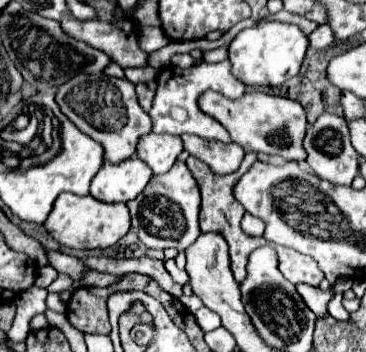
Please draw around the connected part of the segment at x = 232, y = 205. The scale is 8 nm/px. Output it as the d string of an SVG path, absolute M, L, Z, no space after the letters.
M252 151L246 153L246 157L244 157L240 169L234 171L234 173L228 173L228 175L218 175L218 173L214 173L214 171L210 171L210 167L206 167L204 161L200 161L200 159L196 159L196 157L188 157L188 161L186 161L186 165L188 165L188 169L192 171L192 175L194 175L194 179L196 179L198 187L200 187L200 193L202 193L200 229L202 229L202 233L206 233L206 231L218 231L218 233L224 235L224 239L226 239L228 245L230 245L232 273L234 273L234 279L236 279L238 283L242 283L242 281L246 279L246 265L248 265L250 253L252 253L254 249L258 249L258 247L270 243L270 241L266 241L264 237L250 237L250 235L246 235L246 233L240 229L240 219L242 219L242 215L244 215L244 207L242 207L242 205L234 199L234 195L232 195L234 185L236 185L238 179L250 169L250 165L252 165L254 161L256 161L256 153L252 153Z

